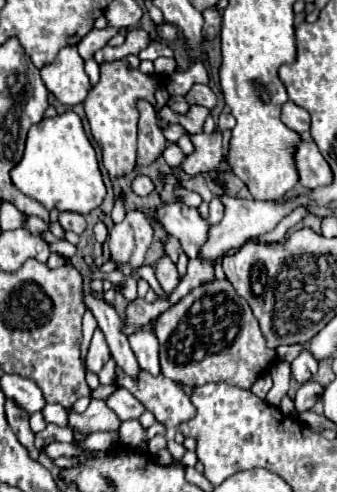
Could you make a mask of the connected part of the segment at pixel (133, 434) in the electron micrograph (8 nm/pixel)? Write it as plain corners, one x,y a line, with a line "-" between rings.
136,419
132,421
126,421
120,425
120,445
122,447
128,447
128,449
134,449
136,445
140,445
146,437
152,439
156,433
160,435
166,435
166,427
162,423
156,423
152,425
150,429
144,429

